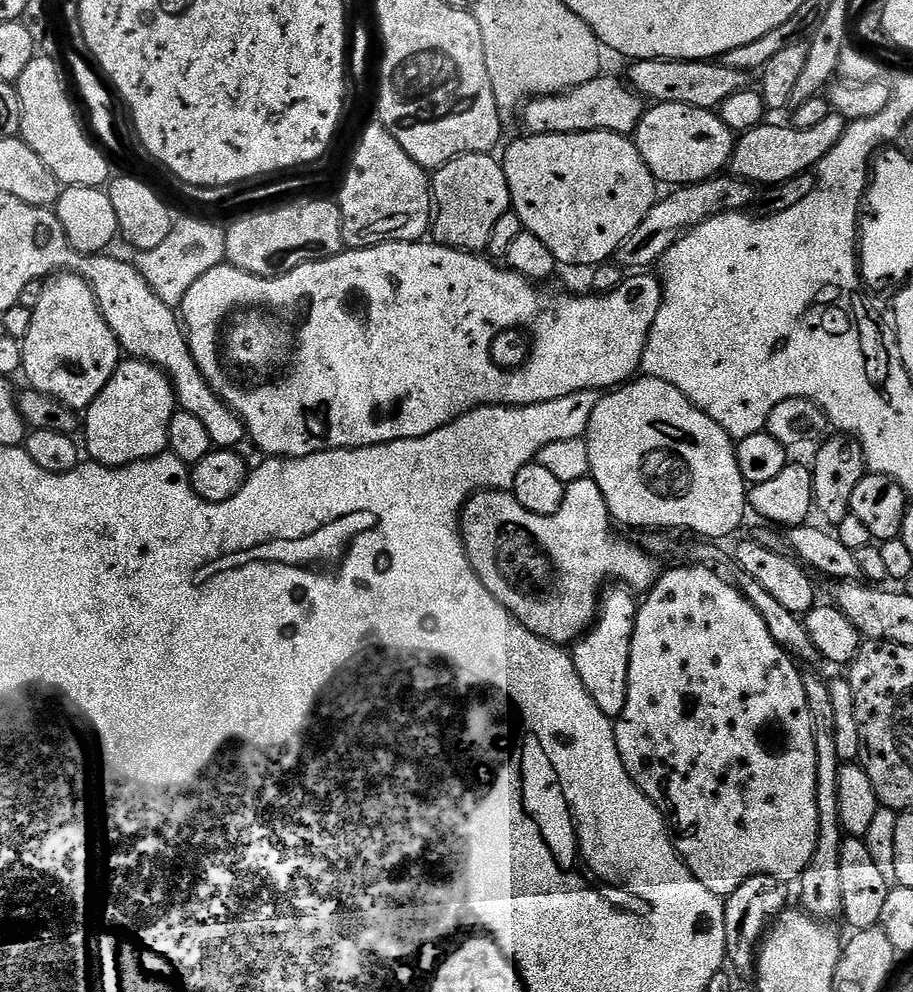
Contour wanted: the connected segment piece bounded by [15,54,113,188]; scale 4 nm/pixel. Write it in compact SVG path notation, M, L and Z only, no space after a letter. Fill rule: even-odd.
M38 54L32 59L30 66L26 66L22 78L15 85L22 102L19 137L26 142L26 146L30 146L30 150L34 150L34 154L38 154L38 158L42 158L42 162L46 162L50 174L54 174L61 185L69 188L104 188L113 175L112 168L103 156L105 153L90 135L82 116L80 121L80 116L72 105L72 96L68 93L68 84L64 81L64 72L60 69L59 62L52 56Z

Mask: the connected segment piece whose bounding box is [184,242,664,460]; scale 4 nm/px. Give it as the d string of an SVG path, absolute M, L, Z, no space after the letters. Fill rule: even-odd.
M435 242L376 244L373 248L351 249L345 254L331 256L329 260L311 260L309 264L283 272L280 276L252 276L249 272L238 270L233 264L225 262L206 270L206 274L202 274L202 278L198 278L198 282L194 282L190 290L186 290L184 300L200 300L200 296L212 296L212 300L228 300L228 304L236 300L236 304L240 304L240 292L308 292L308 328L304 328L304 352L300 352L300 368L296 368L296 376L292 376L292 380L284 384L284 392L264 392L264 396L240 396L240 392L228 392L228 396L232 396L228 405L239 418L254 422L254 428L260 434L260 440L255 447L264 451L263 455L268 458L293 460L323 452L325 448L365 448L406 438L422 438L422 434L434 434L434 430L488 404L525 408L531 404L554 402L558 398L566 398L566 394L578 394L582 390L611 390L629 383L641 371L642 354L646 350L648 335L654 326L654 318L658 318L658 310L664 297L661 281L657 277L655 280L648 276L652 274L632 274L613 292L591 294L592 296L552 296L544 304L539 290L536 289L539 287L533 281L513 272L507 266L499 268L496 264L499 263L475 252L459 252L456 248L447 248L445 244ZM527 324L532 327L527 362L520 368L500 368L492 360L494 338L511 328L527 329ZM272 396L276 396L276 416L272 416ZM288 396L292 396L292 416L284 416L284 400L288 400Z

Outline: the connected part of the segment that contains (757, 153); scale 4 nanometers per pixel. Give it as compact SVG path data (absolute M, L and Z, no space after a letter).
M829 111L828 116L818 126L810 130L798 130L791 126L779 128L776 124L765 122L754 130L739 133L736 145L732 147L730 161L731 175L749 180L757 186L781 184L798 174L815 169L816 165L834 150L842 138L846 121L837 112Z

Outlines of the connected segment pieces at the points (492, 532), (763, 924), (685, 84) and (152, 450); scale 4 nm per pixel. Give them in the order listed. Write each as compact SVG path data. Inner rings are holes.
M590 478L567 485L562 506L549 516L530 514L530 510L519 504L508 490L481 490L464 503L460 514L460 536L482 586L494 594L496 601L514 617L517 624L526 626L526 630L538 638L561 646L579 640L595 624L602 593L609 582L619 582L644 594L658 579L656 560L652 557L655 555L616 536L615 530L606 498L602 498L602 490L598 490Z
M755 876L734 894L730 894L724 900L724 913L726 914L726 950L728 951L727 963L733 964L740 972L751 973L756 966L756 957L760 946L768 935L775 919L781 912L789 907L789 885L785 881L773 876Z
M633 60L627 65L627 83L637 96L657 104L685 104L695 108L719 109L730 94L749 87L747 72L730 70L723 62L712 60Z
M121 359L110 382L102 386L98 398L83 413L82 437L87 459L107 468L127 468L135 460L165 455L170 418L177 411L176 389L163 368L144 360Z

